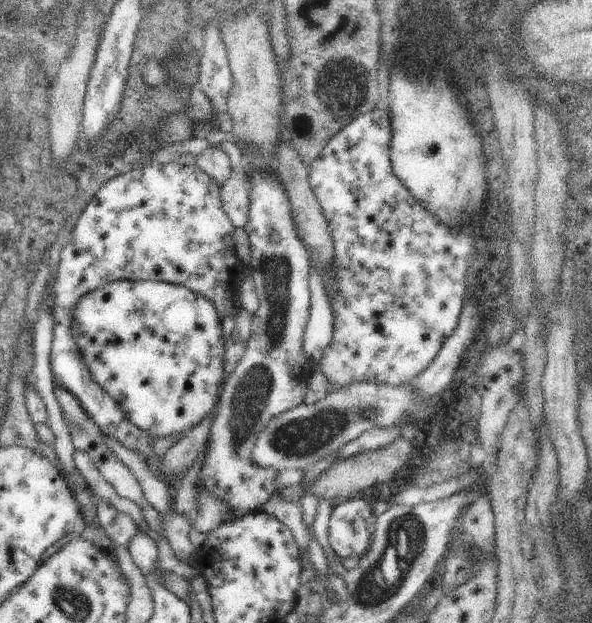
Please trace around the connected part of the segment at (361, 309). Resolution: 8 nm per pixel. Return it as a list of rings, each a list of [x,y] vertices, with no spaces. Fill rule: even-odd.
[[[383,105],[376,108],[368,115],[361,115],[358,119],[351,121],[340,133],[337,133],[322,150],[322,153],[310,164],[309,184],[319,199],[324,217],[328,220],[329,233],[334,240],[333,262],[331,271],[333,275],[338,275],[335,279],[333,292],[327,295],[333,311],[333,334],[330,345],[323,349],[323,354],[317,361],[320,371],[324,373],[328,383],[328,393],[350,385],[352,382],[376,382],[400,386],[401,383],[409,382],[420,375],[430,362],[438,355],[442,344],[446,338],[455,330],[458,318],[466,299],[466,271],[468,271],[468,255],[474,249],[474,233],[472,227],[453,228],[450,230],[447,225],[437,220],[425,207],[422,207],[404,184],[394,175],[392,162],[389,156],[390,140],[392,139],[391,119],[389,110]]]

